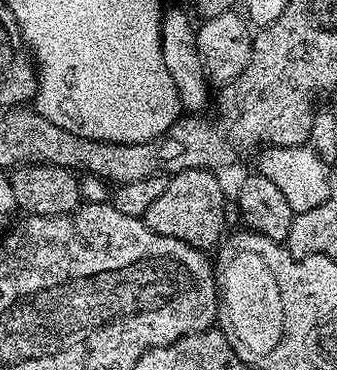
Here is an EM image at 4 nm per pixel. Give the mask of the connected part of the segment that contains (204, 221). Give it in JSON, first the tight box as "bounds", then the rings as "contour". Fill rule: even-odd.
{"bounds":[144,170,226,252],"contour":[[[187,170],[171,175],[166,192],[162,192],[162,196],[158,196],[158,200],[146,208],[144,223],[162,236],[174,236],[174,240],[182,240],[205,252],[211,251],[226,234],[224,186],[216,176],[210,170]]]}

